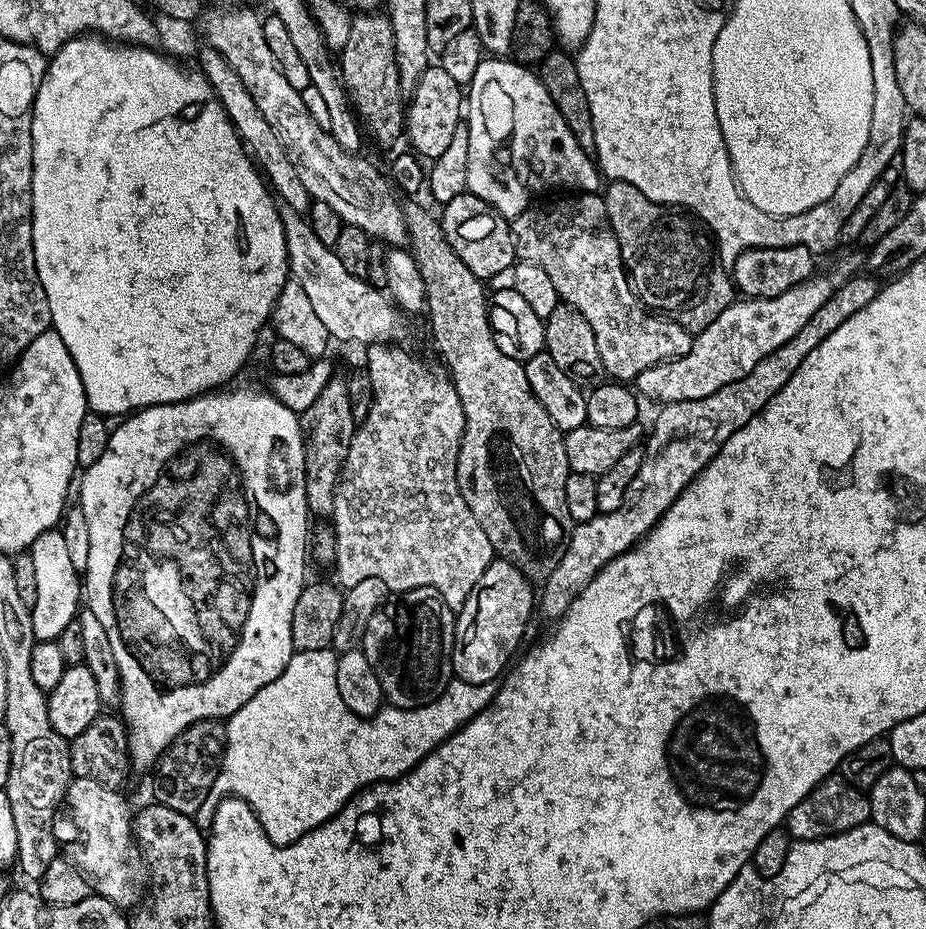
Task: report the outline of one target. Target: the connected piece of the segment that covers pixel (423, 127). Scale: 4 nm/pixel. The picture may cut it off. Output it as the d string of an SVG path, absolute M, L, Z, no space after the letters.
M429 66L422 78L418 78L418 86L410 93L406 104L404 127L406 140L409 140L411 151L416 156L431 162L445 153L453 140L454 130L462 121L462 86L446 74L439 66Z

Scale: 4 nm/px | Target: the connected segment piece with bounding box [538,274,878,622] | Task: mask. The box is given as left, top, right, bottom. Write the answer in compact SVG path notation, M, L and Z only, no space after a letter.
M857 274L836 289L824 306L814 310L814 316L790 338L790 342L782 342L778 350L766 354L750 374L722 386L722 390L715 390L714 394L706 394L706 398L694 398L693 401L674 402L665 404L659 410L656 421L652 424L652 437L646 440L644 461L630 486L626 486L626 498L622 498L622 506L613 512L602 512L586 522L576 524L572 529L566 554L562 554L562 562L554 566L554 574L546 578L546 582L538 592L538 612L549 622L555 622L566 614L570 602L581 590L589 584L616 556L628 551L637 542L643 540L644 535L664 516L676 499L682 494L687 484L706 467L718 454L718 450L750 418L754 418L794 378L794 370L802 366L806 354L814 350L850 314L858 314L862 306L870 306L874 302L878 291L878 280L875 275Z

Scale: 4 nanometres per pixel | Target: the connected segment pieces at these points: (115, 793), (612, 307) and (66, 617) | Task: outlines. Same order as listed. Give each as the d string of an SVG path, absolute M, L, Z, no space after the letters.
M81 776L73 777L68 784L65 805L72 812L72 820L82 838L72 841L65 855L89 881L91 889L121 909L130 902L134 884L140 878L143 856L135 844L132 833L132 810L117 789L103 786L100 782Z
M582 192L561 196L564 196L561 200L552 200L549 204L537 203L522 214L511 217L510 227L516 260L540 267L550 277L550 282L554 282L554 290L558 290L561 301L574 306L574 310L578 310L578 314L582 314L582 318L590 322L590 330L594 330L594 342L598 342L598 354L602 354L602 366L613 381L635 381L636 376L642 374L642 370L686 355L692 346L693 333L672 320L653 314L636 299L636 293L633 292L624 271L618 238L608 221L603 195Z
M55 528L39 535L28 554L33 559L37 579L37 597L30 605L31 628L37 641L57 641L66 626L77 619L82 604L82 578L74 569L74 562L67 553L65 536L61 529Z

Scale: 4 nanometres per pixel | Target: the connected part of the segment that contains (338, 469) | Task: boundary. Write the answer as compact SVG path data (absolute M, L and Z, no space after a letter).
M333 378L326 382L322 394L314 398L305 412L300 416L300 431L304 433L304 477L306 478L306 498L308 499L309 513L327 517L334 506L335 490L343 474L343 462L349 453L351 439L354 438L358 422L350 411L350 394L348 382L344 378Z

